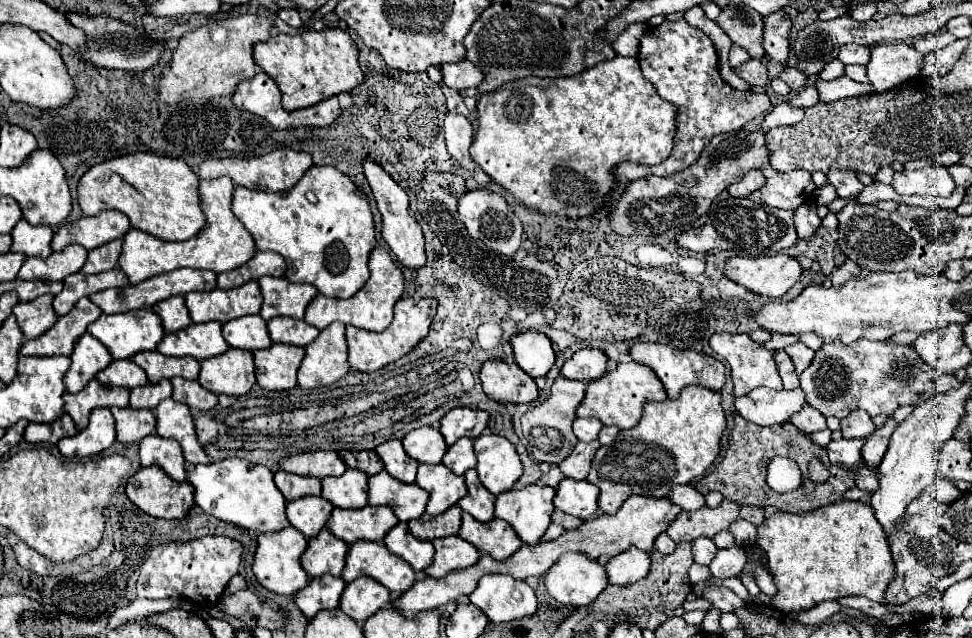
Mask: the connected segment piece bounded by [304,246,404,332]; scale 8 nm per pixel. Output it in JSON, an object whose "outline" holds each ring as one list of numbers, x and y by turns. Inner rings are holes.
{"outline":[[376,246,372,250,370,260,368,260,368,268,370,268,368,282,352,298,338,300,338,298,328,298,328,296,318,294,314,298,314,302,310,302,310,306,306,308,304,320,310,326,316,326,318,330,324,330,326,326,330,326,332,322,338,320,342,324,352,324,356,328,364,328,364,330,370,330,370,332,382,332,394,318,392,308,394,308,396,300,402,296,404,278,402,278,400,268,394,264,390,254,382,246]]}

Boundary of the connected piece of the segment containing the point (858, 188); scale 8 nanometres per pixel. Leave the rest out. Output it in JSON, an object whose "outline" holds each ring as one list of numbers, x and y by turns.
{"outline":[[832,170,828,174,828,182,836,188,838,196,840,198,852,198,852,196,858,196,866,186,856,178,856,172,838,172,838,170]]}

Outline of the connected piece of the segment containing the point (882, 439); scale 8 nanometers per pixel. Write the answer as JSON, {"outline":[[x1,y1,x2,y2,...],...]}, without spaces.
{"outline":[[888,418,884,426,876,428,874,434,870,434,866,438,866,444,862,446,862,458,870,468,874,468,874,466,878,466,878,462,882,462,882,454,886,452,886,442,890,440,890,434,894,430,896,430,896,422,892,418]]}

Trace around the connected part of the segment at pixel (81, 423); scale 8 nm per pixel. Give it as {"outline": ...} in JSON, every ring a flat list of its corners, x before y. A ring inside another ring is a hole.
{"outline":[[90,380,86,384,84,390,76,392,76,394,64,394,64,412,68,412,72,416,72,420,76,422,78,428,84,428,88,424,88,414,94,408,112,408,112,406,120,406,126,408,128,406,128,388,118,388,118,386,104,386,98,380]]}

